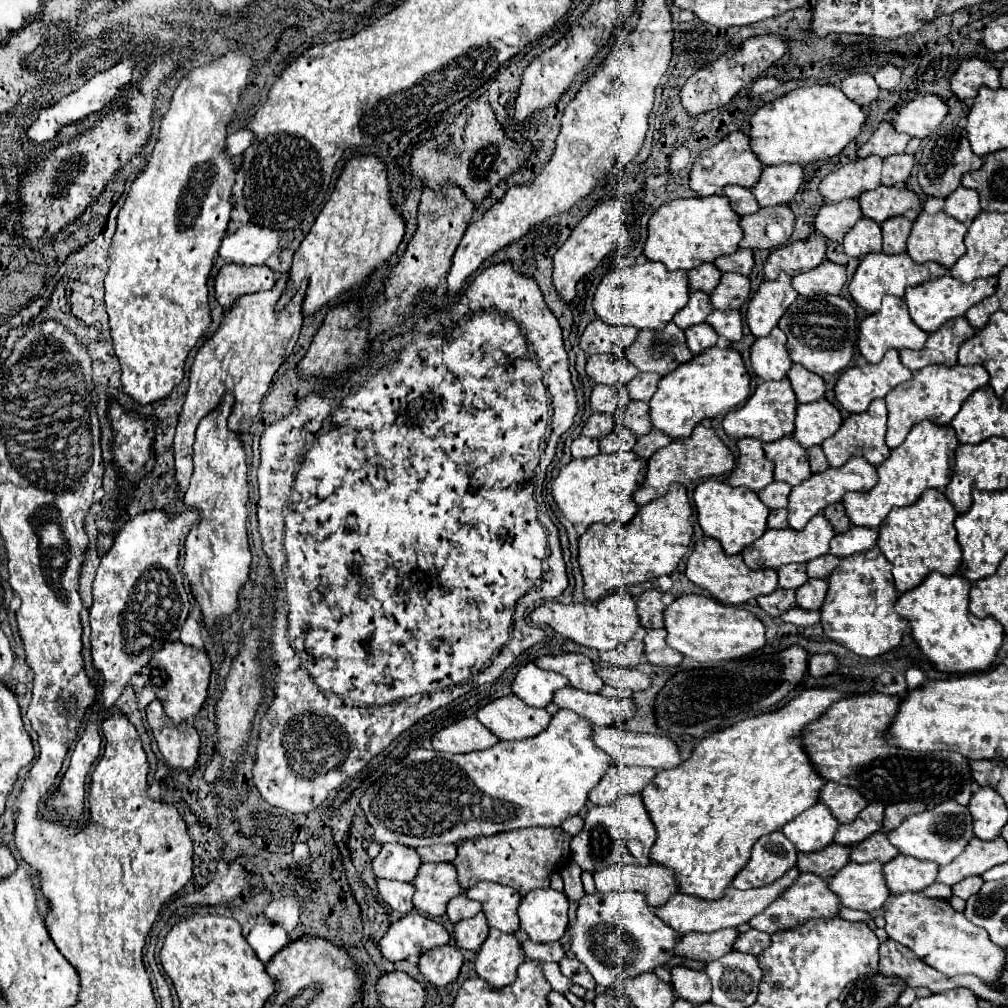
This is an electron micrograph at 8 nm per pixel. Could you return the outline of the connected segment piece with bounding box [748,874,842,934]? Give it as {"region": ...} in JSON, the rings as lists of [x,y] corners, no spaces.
{"region":[[[800,874],[792,886],[788,886],[778,900],[774,900],[764,912],[760,912],[758,916],[754,916],[752,920],[748,920],[750,928],[766,932],[766,934],[774,934],[778,930],[788,930],[788,928],[796,928],[800,924],[804,924],[810,918],[834,918],[838,916],[838,908],[840,908],[840,900],[836,900],[836,896],[830,892],[828,882],[820,880],[820,876],[812,876],[812,874]]]}

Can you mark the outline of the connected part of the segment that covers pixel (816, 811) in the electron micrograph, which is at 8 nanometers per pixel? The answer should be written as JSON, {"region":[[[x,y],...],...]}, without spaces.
{"region":[[[814,804],[812,808],[804,810],[800,816],[790,820],[782,834],[796,846],[800,852],[818,852],[832,844],[832,836],[840,824],[830,816],[824,804]]]}

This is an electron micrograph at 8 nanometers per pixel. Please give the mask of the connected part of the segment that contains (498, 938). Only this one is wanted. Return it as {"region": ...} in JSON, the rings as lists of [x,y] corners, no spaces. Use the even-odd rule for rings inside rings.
{"region":[[[490,930],[486,942],[480,946],[474,970],[476,976],[488,982],[492,988],[504,988],[516,978],[516,968],[524,962],[520,942],[512,934]]]}

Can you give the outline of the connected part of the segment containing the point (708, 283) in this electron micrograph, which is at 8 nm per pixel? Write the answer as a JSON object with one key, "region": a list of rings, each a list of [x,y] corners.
{"region":[[[700,264],[698,268],[692,268],[692,272],[688,272],[688,286],[690,290],[702,290],[710,294],[720,282],[720,276],[722,272],[714,264]]]}

